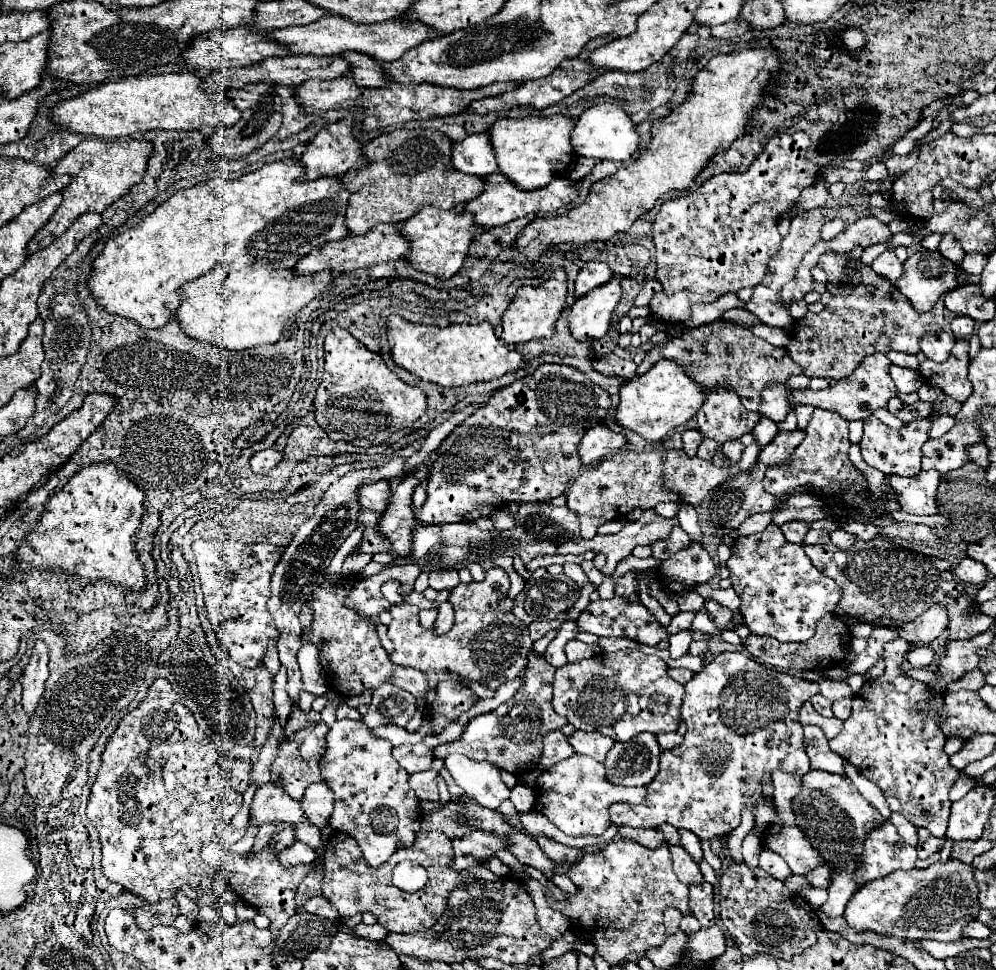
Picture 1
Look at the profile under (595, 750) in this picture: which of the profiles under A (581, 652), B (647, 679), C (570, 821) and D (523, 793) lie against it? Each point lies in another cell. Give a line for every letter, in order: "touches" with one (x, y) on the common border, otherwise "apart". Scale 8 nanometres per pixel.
A: apart
B: touches (599, 732)
C: touches (589, 756)
D: apart

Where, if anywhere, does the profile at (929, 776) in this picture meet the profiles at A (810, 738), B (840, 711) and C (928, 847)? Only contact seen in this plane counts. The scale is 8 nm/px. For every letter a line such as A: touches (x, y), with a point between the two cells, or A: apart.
A: touches (834, 750)
B: touches (850, 709)
C: touches (930, 832)

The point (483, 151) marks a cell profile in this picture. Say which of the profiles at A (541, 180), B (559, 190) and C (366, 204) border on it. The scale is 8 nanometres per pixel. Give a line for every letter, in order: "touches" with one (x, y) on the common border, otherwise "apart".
A: touches (493, 151)
B: touches (490, 174)
C: touches (458, 170)

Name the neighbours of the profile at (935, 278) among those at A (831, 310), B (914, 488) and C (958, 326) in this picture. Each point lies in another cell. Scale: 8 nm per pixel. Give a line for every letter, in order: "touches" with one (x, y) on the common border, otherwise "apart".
A: touches (910, 302)
B: apart
C: apart

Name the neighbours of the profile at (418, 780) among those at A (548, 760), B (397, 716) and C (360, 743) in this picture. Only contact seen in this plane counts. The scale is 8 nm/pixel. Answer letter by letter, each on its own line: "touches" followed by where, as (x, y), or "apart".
A: apart
B: apart
C: touches (412, 788)

